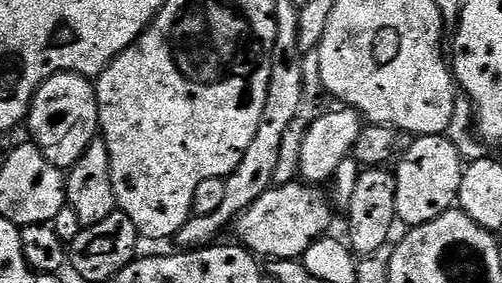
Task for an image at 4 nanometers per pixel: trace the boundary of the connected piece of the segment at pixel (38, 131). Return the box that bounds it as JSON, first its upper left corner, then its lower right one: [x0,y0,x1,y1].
[25,73,99,171]

